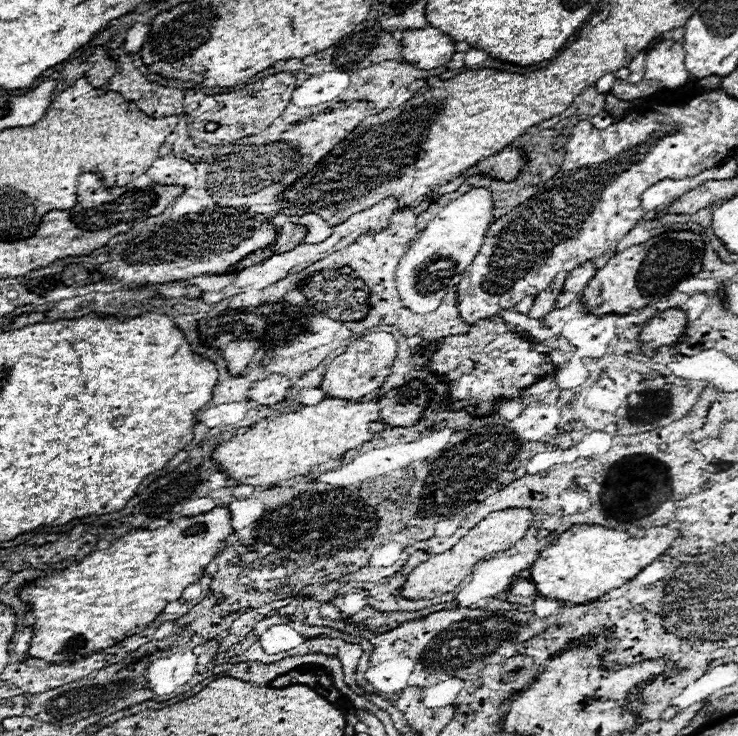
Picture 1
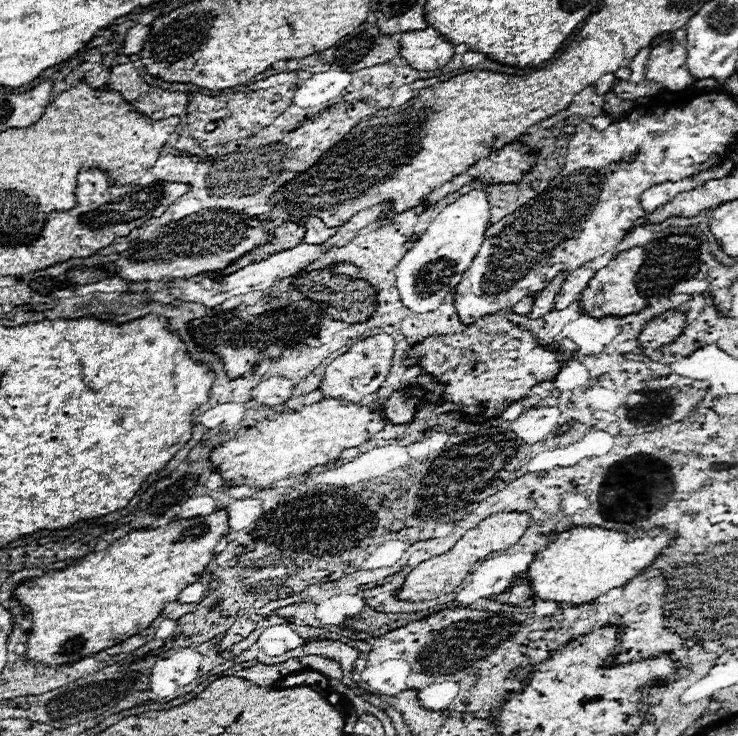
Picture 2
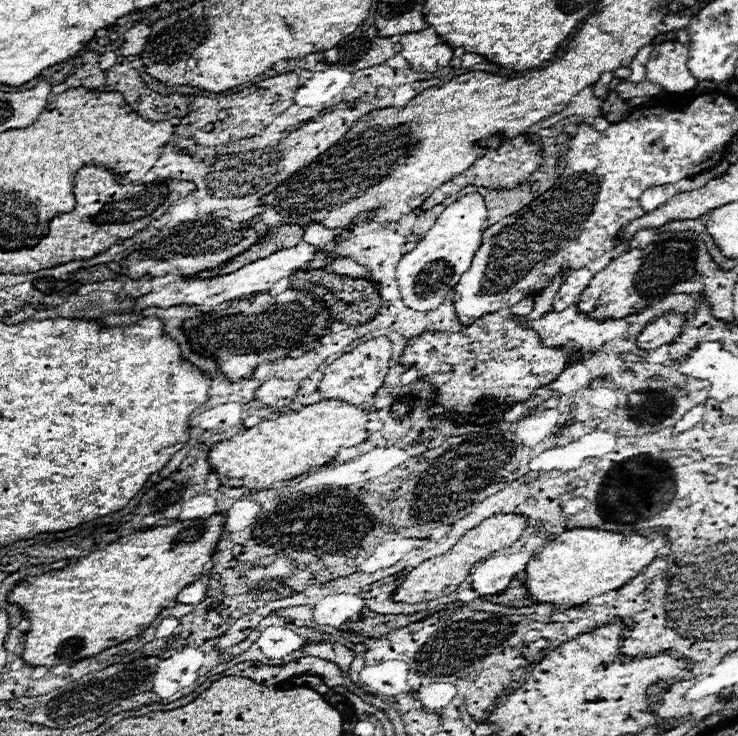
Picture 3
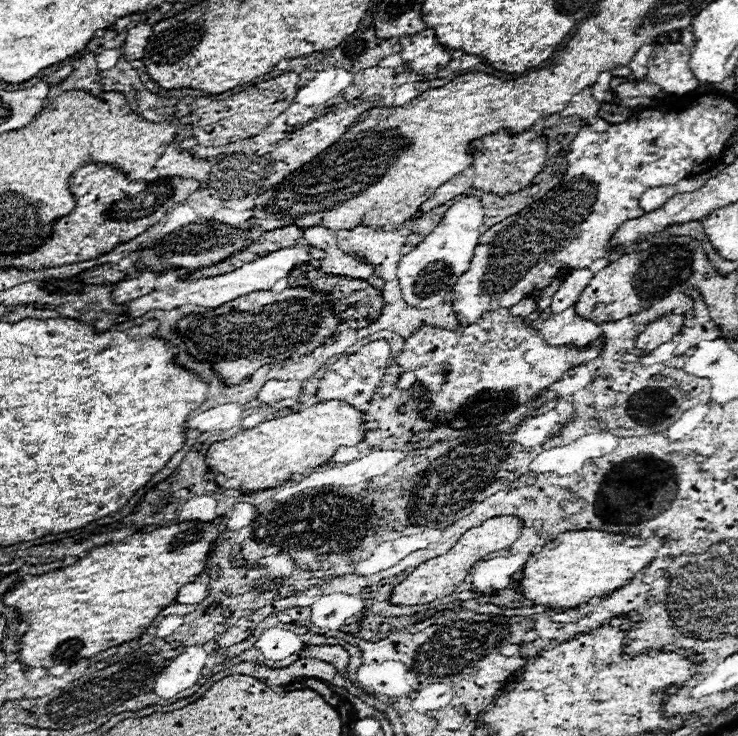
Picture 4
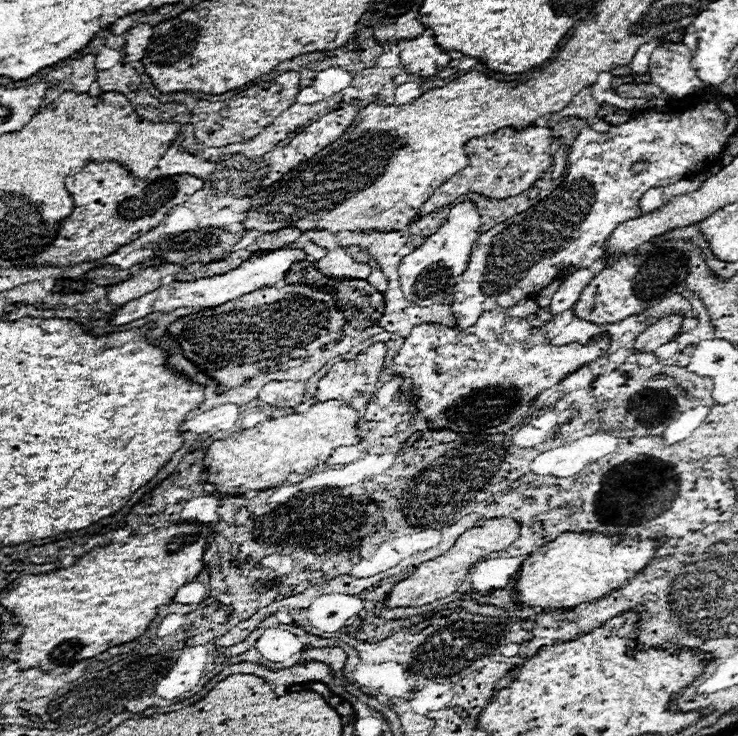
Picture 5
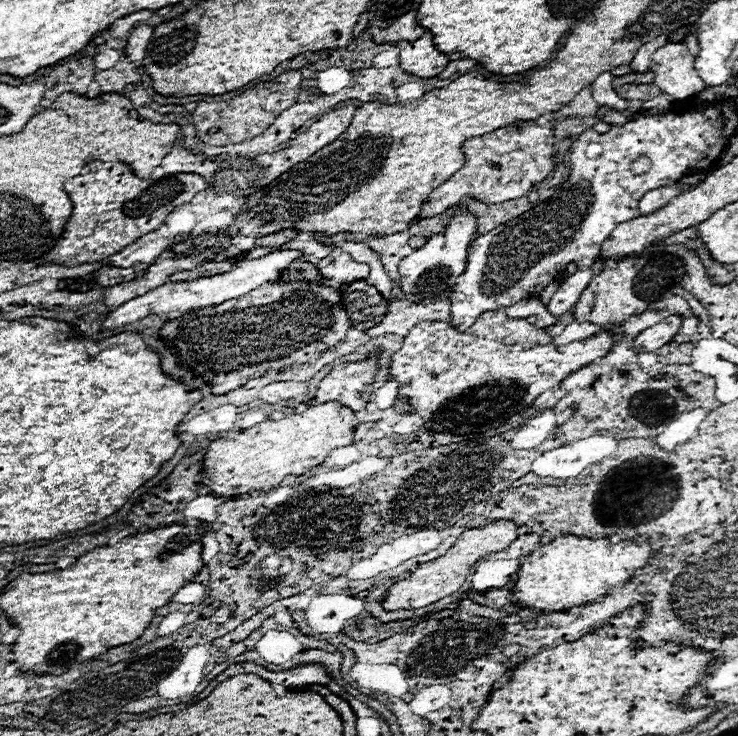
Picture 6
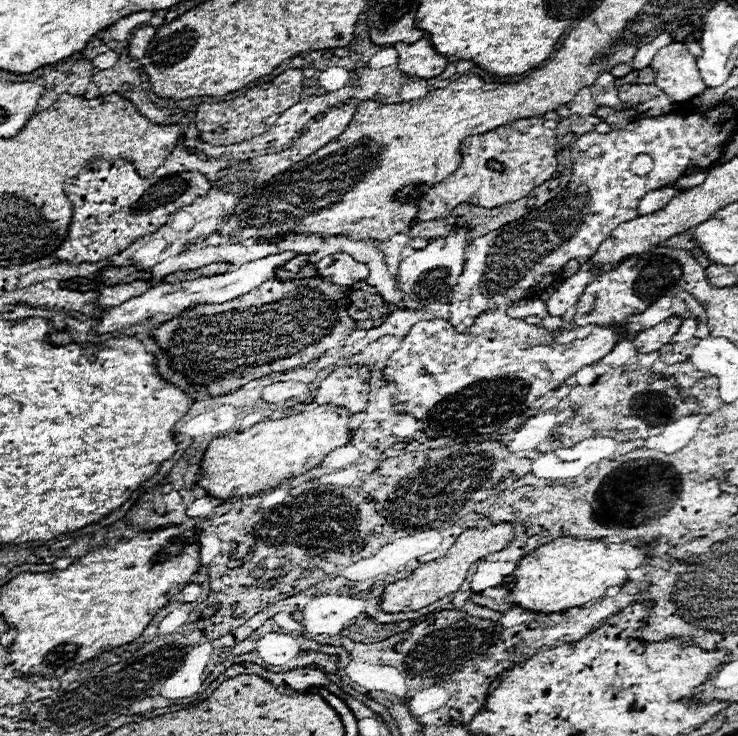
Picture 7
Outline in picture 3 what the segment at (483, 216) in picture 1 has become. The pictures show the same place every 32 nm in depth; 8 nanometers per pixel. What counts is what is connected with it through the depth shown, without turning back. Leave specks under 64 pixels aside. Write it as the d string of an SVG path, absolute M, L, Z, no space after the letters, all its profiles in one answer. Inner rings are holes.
M466 194L458 202L450 204L416 244L414 250L402 256L398 262L398 288L408 308L434 310L444 302L444 296L458 284L460 276L468 270L474 252L480 248L480 238L486 222L486 206L480 194Z

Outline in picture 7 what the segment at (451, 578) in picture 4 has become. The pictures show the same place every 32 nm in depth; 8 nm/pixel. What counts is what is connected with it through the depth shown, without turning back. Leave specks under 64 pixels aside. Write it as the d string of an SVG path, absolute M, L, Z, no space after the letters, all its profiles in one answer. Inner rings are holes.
M502 522L502 524L494 524L494 526L488 526L486 530L478 530L478 528L468 528L464 534L458 536L458 540L454 542L454 546L438 560L432 560L432 562L426 562L422 566L418 566L408 578L404 580L398 580L394 584L388 584L384 588L384 594L380 596L380 608L388 614L394 614L394 612L410 612L410 610L420 610L424 606L430 606L434 604L436 600L448 596L448 594L454 594L460 590L466 574L468 574L468 568L492 554L492 552L498 552L502 548L508 546L508 542L512 540L512 524L508 522Z

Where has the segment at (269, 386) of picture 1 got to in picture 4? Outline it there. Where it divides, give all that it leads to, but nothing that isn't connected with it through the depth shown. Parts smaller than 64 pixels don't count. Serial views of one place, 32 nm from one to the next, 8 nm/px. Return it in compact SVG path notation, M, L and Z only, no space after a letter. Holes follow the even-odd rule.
M268 380L258 392L258 400L276 410L290 408L300 402L302 388L304 386L298 380Z

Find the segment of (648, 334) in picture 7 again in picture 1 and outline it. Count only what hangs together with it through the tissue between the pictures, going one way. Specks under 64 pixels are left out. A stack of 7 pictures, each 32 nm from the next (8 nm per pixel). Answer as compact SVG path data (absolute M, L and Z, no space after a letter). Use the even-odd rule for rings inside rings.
M670 308L654 316L644 326L638 340L644 348L658 350L660 346L676 344L684 336L684 332L686 332L686 314L678 308Z

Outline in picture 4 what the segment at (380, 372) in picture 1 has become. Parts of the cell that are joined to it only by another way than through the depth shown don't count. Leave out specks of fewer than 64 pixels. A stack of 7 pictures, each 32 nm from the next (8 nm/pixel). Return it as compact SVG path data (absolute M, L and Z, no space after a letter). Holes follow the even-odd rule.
M376 340L376 342L370 342L366 344L364 348L360 348L356 354L352 356L342 356L338 362L334 362L324 378L320 380L318 384L318 392L316 396L320 400L340 400L340 402L346 402L358 410L362 410L372 394L378 390L378 384L386 372L386 364L388 364L388 358L390 358L390 346L386 340Z

